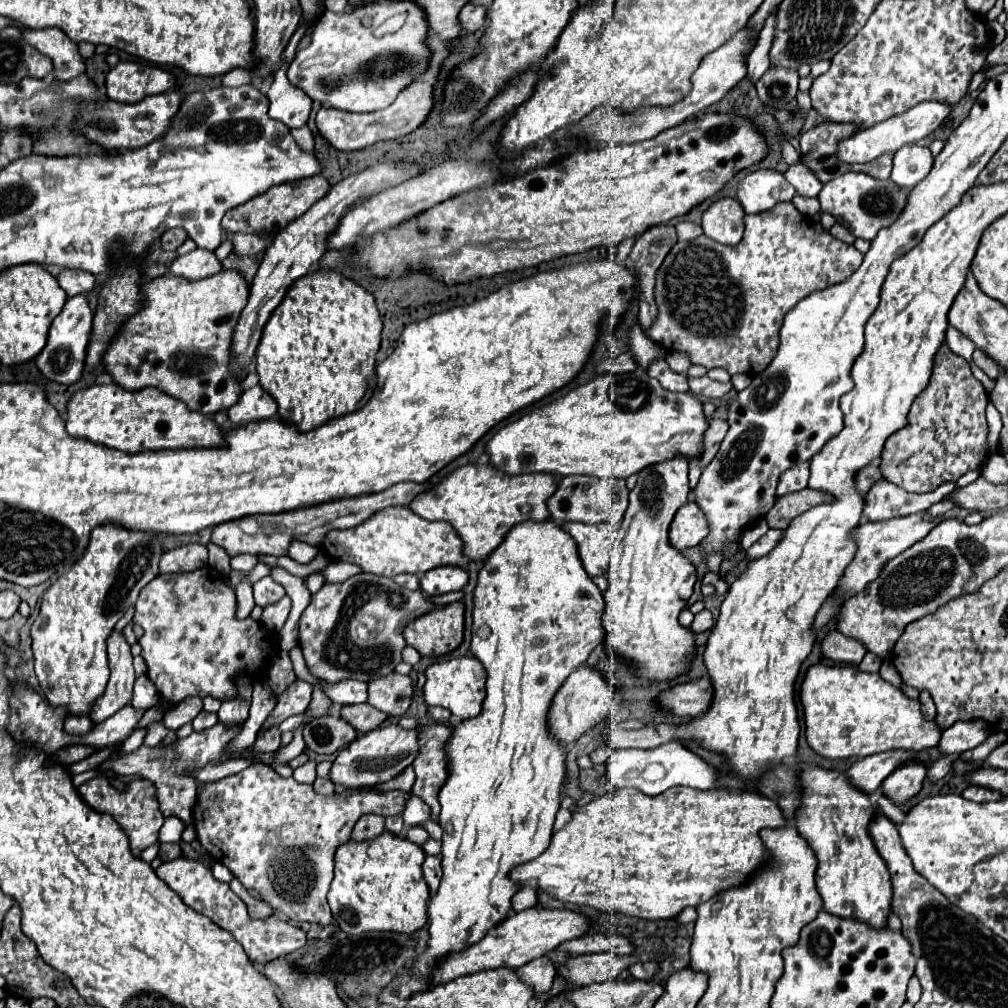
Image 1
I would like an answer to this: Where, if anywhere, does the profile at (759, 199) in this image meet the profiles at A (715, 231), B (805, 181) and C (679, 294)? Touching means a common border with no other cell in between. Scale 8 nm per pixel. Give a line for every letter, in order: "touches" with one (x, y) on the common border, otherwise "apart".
A: touches (741, 205)
B: touches (790, 183)
C: touches (769, 209)

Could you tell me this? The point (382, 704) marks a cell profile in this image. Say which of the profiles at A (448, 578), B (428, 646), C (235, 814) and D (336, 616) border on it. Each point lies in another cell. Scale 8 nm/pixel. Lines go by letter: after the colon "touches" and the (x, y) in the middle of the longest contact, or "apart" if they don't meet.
A: apart
B: apart
C: apart
D: touches (381, 676)

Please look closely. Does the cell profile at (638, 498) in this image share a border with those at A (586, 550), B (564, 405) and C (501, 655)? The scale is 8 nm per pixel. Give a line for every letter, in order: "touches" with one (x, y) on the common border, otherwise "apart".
A: touches (609, 557)
B: touches (665, 459)
C: touches (601, 617)

